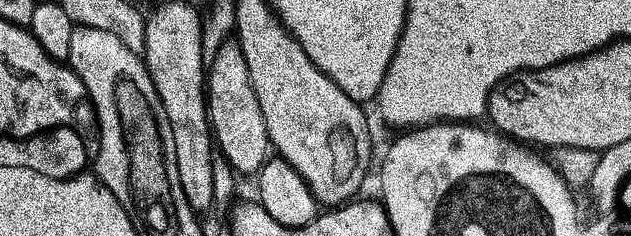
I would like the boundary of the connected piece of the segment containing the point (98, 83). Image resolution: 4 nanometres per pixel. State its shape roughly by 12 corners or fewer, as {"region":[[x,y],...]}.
{"region":[[75,27],[68,61],[94,103],[97,183],[130,206],[119,84],[153,110],[160,94],[140,56],[105,30]]}

